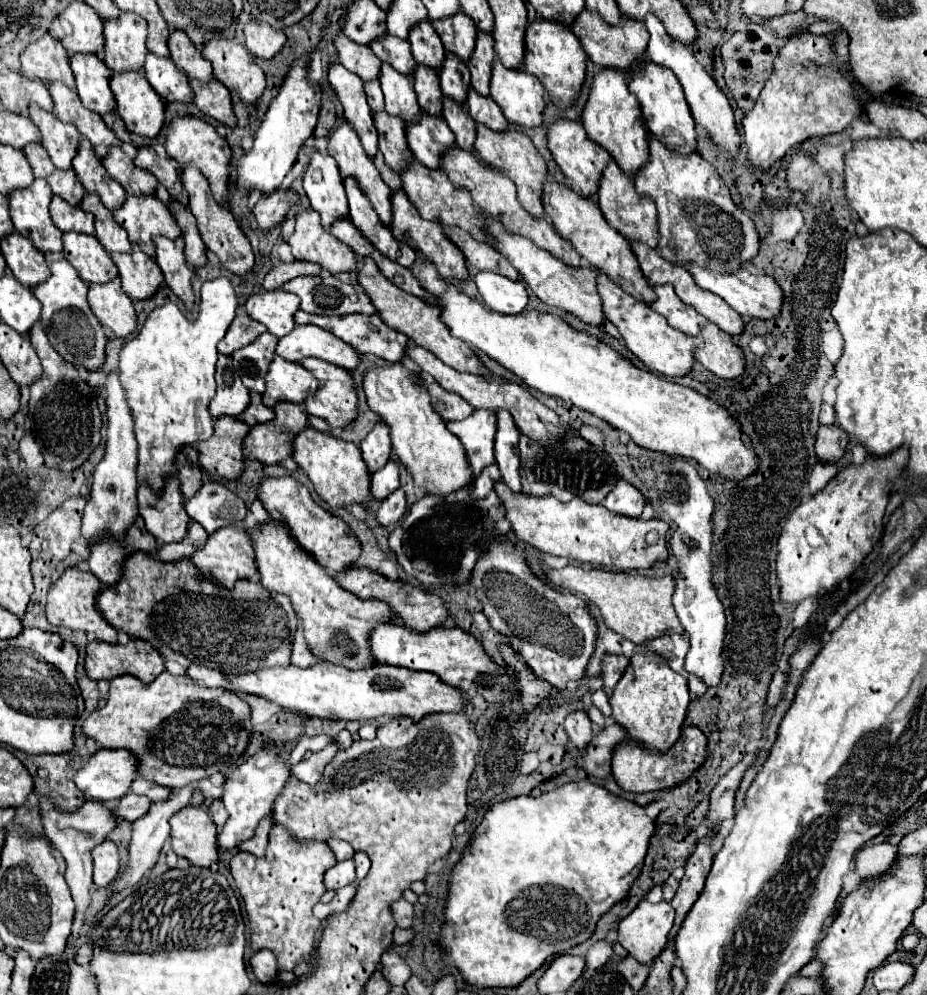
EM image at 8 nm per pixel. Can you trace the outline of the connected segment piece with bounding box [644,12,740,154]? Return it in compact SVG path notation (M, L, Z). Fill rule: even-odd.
M650 12L646 18L644 18L644 24L650 32L650 42L648 42L648 56L652 62L664 66L664 68L670 68L678 82L682 84L684 88L684 94L686 94L686 100L688 100L688 106L690 106L690 112L696 120L698 126L702 126L710 136L712 140L718 144L718 148L730 152L730 154L736 154L738 148L740 148L740 134L736 130L736 124L734 124L734 112L732 112L732 106L728 102L728 98L722 94L722 90L718 88L718 84L714 82L714 78L702 68L702 64L696 60L694 52L690 46L674 40L664 24Z

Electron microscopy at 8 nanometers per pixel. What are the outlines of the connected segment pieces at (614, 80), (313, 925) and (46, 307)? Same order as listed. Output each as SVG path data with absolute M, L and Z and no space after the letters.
M606 66L596 70L580 120L588 138L604 146L628 176L632 176L636 166L644 166L648 160L648 128L636 96L628 90L624 72Z
M280 826L270 830L270 842L268 842L264 858L256 858L248 852L236 852L234 858L230 860L230 874L236 882L236 888L240 890L242 898L244 898L246 912L250 918L252 948L254 950L262 950L262 948L274 950L278 956L278 970L294 970L294 966L298 966L300 962L312 960L314 934L322 926L322 920L318 920L312 914L312 908L320 902L322 894L326 892L322 876L334 862L336 862L334 852L324 842L320 842L320 844L312 842L312 846L296 846L296 842L292 842L292 838L288 838L288 834L284 834L284 830L280 830Z
M68 260L50 262L48 266L50 266L50 278L40 282L34 288L34 296L42 304L40 322L48 334L50 342L54 344L54 348L58 350L58 354L64 360L68 360L72 364L80 364L86 370L96 370L104 362L106 334L86 300L88 284L78 276L78 272L70 266Z

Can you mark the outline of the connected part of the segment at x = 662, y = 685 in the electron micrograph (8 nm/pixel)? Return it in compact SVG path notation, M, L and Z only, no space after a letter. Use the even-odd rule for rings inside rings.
M636 652L630 658L624 676L620 678L616 690L610 696L614 720L622 724L632 738L640 740L640 744L652 752L668 750L676 742L678 734L682 732L682 722L688 704L688 680L668 668L664 656L656 652Z

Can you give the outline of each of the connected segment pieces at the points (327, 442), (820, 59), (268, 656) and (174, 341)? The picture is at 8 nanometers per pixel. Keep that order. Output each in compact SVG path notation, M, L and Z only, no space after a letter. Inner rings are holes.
M304 428L292 442L294 462L310 476L316 492L330 506L362 504L372 500L370 496L370 472L362 460L362 452L354 442L346 442L328 432L318 432L314 428Z
M836 32L836 44L832 44L826 36L814 36L814 34L796 34L792 36L778 52L774 60L774 72L768 78L760 98L756 100L752 112L744 116L744 142L748 148L746 160L750 172L754 168L760 168L766 172L774 162L786 158L794 146L802 144L806 138L812 136L826 136L842 132L854 118L860 116L862 106L866 100L858 100L850 88L852 82L852 70L848 66L848 34Z
M142 516L134 520L124 538L114 538L112 534L106 534L104 538L98 538L90 544L90 558L86 562L90 572L106 586L96 596L96 610L104 616L106 622L110 622L116 630L124 630L130 638L150 642L164 660L174 660L184 668L188 668L190 664L202 664L224 674L240 674L244 670L256 670L260 666L290 664L292 640L296 632L296 614L286 596L272 594L260 584L252 584L250 580L240 580L228 592L212 580L206 580L188 558L176 562L160 562L146 554L156 550L156 546L156 538L146 530Z
M220 276L214 280L206 280L202 284L200 310L196 318L186 316L178 304L168 302L152 310L142 326L142 330L130 338L120 350L120 380L126 390L128 404L134 416L134 432L138 440L138 480L150 482L154 490L162 488L160 476L172 474L172 458L176 450L186 444L196 444L200 440L208 440L212 436L212 416L208 412L208 402L212 394L216 394L216 344L224 338L230 322L234 320L238 310L238 294L230 278Z

